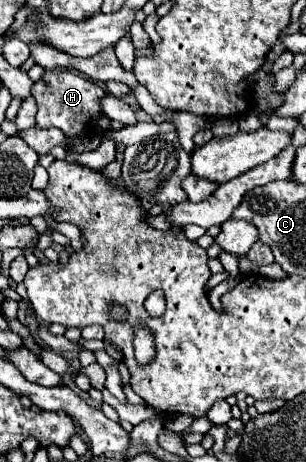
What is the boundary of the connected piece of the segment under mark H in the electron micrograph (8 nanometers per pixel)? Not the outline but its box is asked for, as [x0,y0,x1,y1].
[31,71,107,137]

